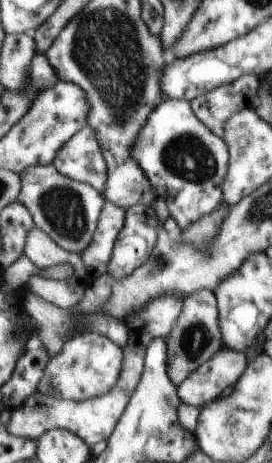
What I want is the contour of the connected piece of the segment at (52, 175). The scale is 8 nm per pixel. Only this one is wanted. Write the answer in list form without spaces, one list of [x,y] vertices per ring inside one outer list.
[[[54,164],[26,167],[19,173],[21,188],[17,199],[32,215],[35,227],[49,235],[60,247],[81,254],[92,243],[105,200],[88,184],[70,179],[56,171]]]

